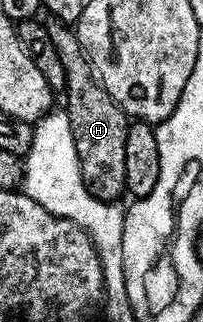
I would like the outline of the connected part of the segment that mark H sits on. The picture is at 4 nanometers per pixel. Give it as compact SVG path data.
M54 18L45 23L45 28L51 37L51 45L55 45L55 53L59 53L59 61L63 61L63 110L69 115L82 179L94 197L108 201L120 200L120 195L126 194L127 133L130 116L109 96L107 89L103 89L100 79L93 71L91 61L85 56L76 30L70 24Z

